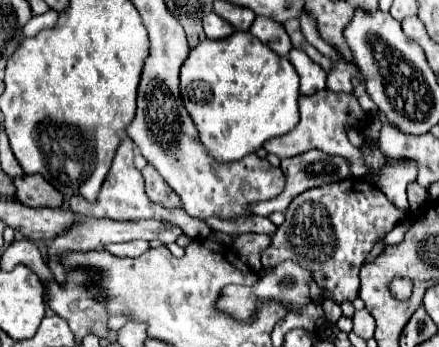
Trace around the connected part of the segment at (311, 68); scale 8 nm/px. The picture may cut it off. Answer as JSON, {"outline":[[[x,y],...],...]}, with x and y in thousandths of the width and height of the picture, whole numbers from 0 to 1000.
{"outline":[[[663,141],[658,176],[677,199],[677,216],[686,222],[686,274],[713,274],[713,268],[740,256],[745,210],[718,176],[708,176],[695,147]]]}

